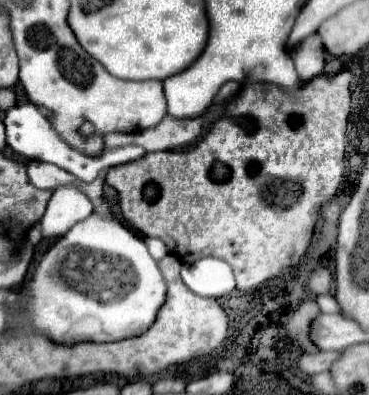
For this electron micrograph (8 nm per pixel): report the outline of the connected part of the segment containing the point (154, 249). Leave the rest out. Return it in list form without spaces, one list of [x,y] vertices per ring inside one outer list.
[[[145,237],[145,243],[149,247],[149,253],[155,261],[161,261],[165,255],[167,255],[167,247],[161,239],[151,239],[151,237]]]

